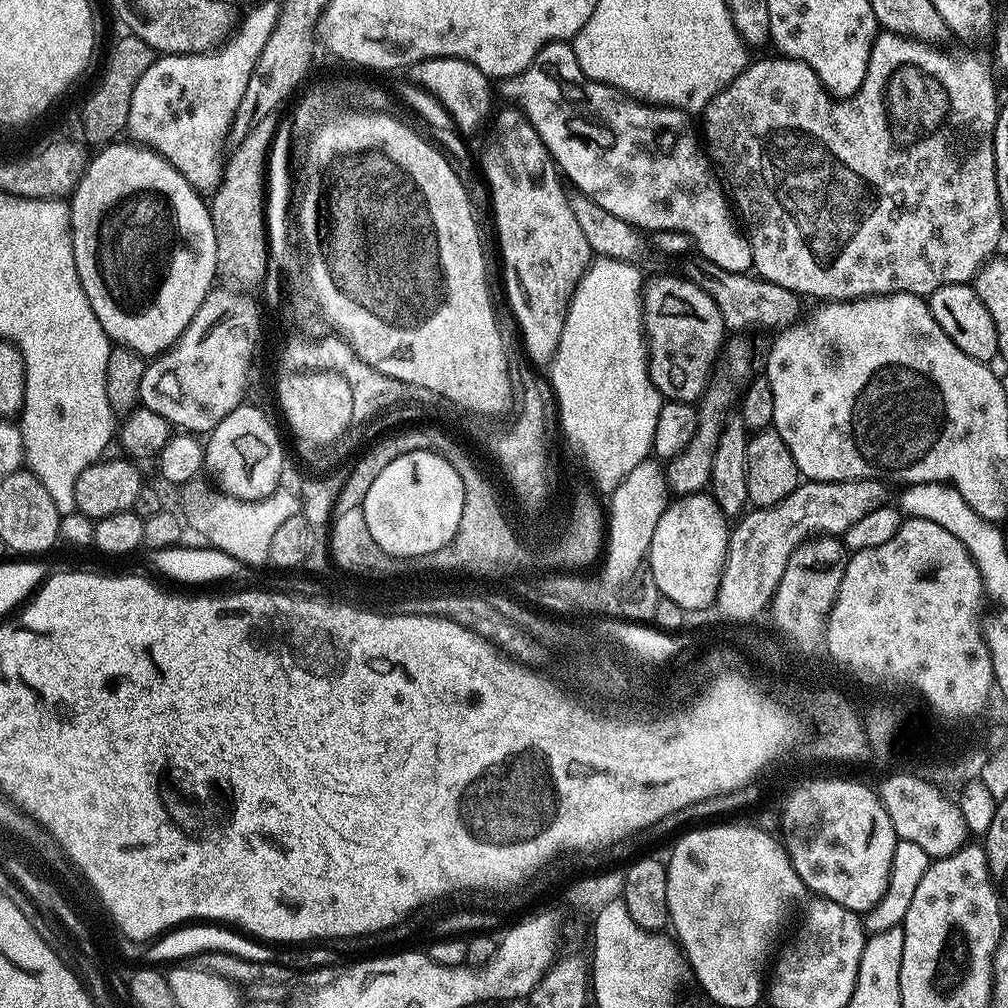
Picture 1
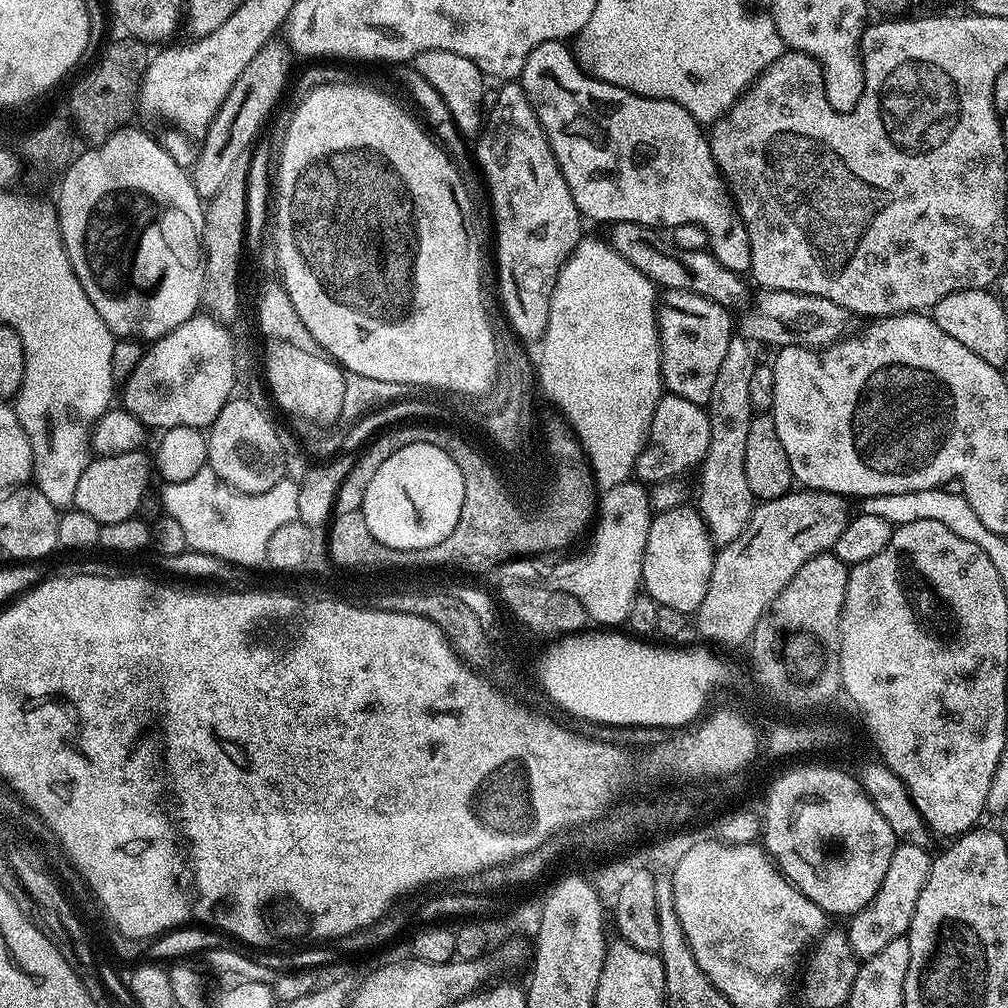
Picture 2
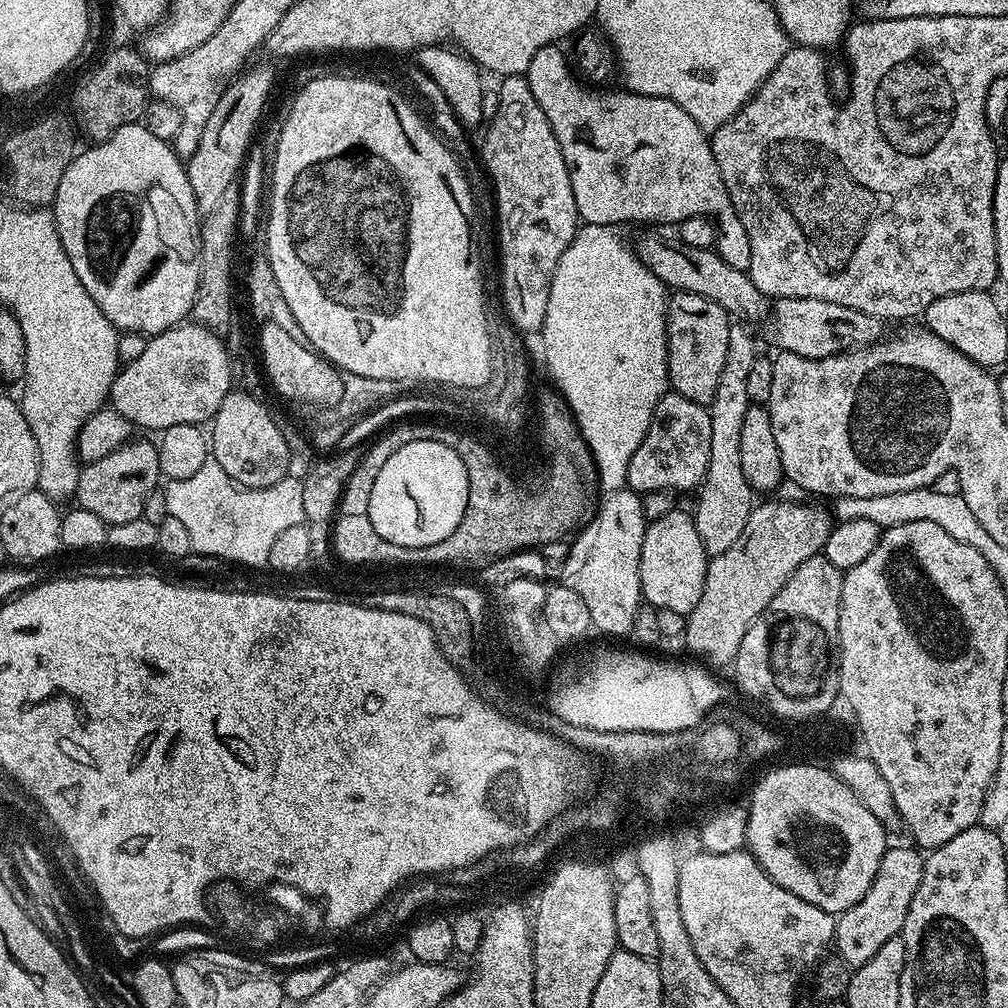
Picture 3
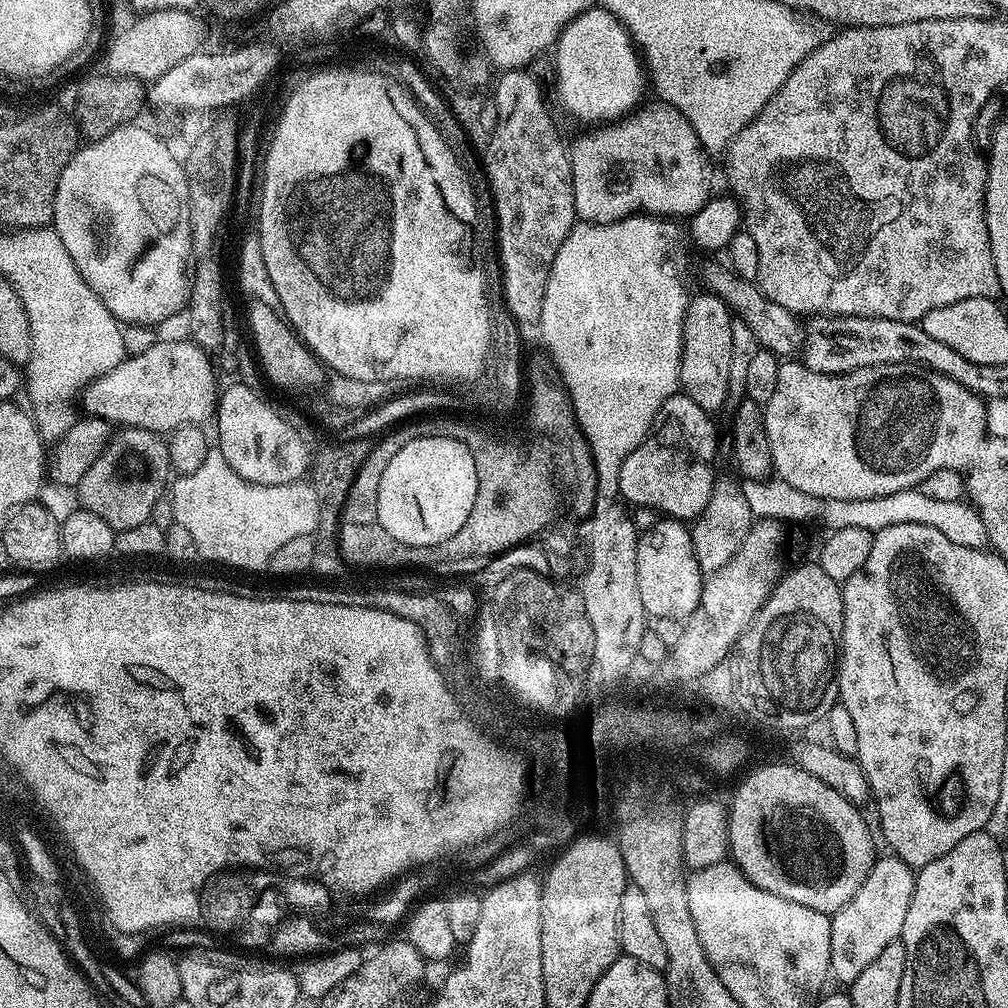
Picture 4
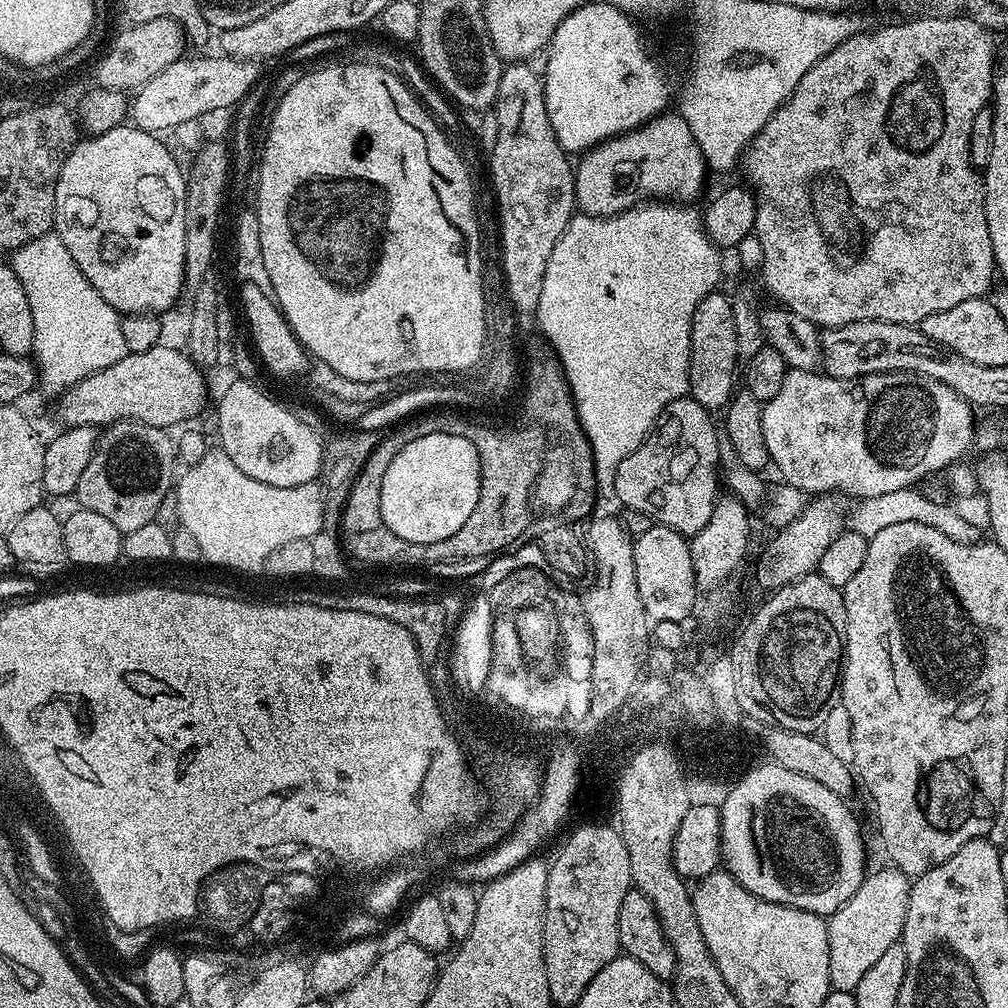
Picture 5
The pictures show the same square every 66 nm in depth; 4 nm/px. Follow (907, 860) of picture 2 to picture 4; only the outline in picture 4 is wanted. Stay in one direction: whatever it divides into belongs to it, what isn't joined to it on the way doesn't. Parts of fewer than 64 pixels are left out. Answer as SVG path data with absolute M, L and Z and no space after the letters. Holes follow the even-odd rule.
M881 855L873 864L866 882L862 882L862 886L858 886L858 894L854 894L854 898L850 898L850 902L846 902L846 906L831 913L831 975L835 979L837 976L844 983L844 986L851 985L852 980L858 978L858 974L862 974L862 970L866 970L866 966L870 966L870 962L874 962L874 958L878 958L878 954L882 954L882 950L886 950L886 946L890 946L890 942L900 939L902 922L906 922L906 910L910 910L910 898L914 894L914 886L916 885L916 872L899 856L887 855Z

